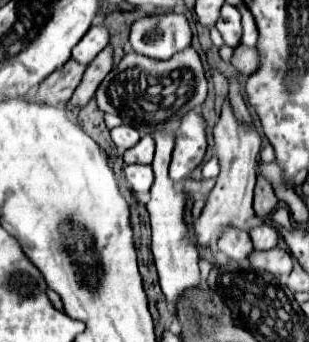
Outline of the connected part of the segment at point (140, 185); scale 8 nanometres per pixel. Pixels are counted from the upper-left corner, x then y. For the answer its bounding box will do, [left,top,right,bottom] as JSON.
[125,165,153,193]

